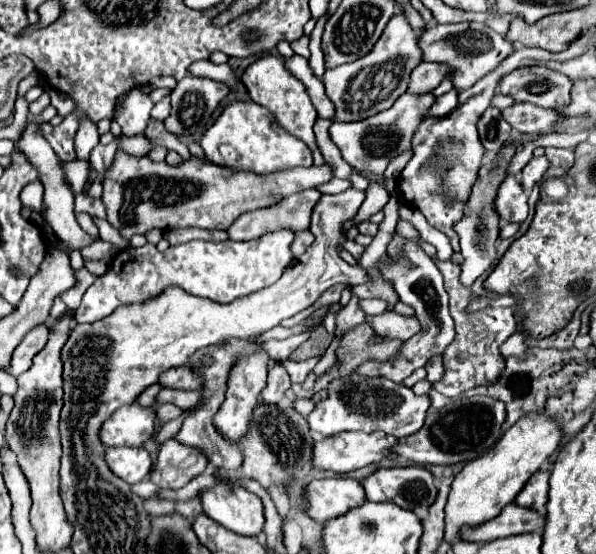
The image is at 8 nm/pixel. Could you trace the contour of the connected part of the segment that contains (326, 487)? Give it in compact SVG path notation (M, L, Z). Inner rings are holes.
M314 479L304 487L304 501L306 515L316 523L324 523L324 519L360 505L364 491L360 481L354 479Z

